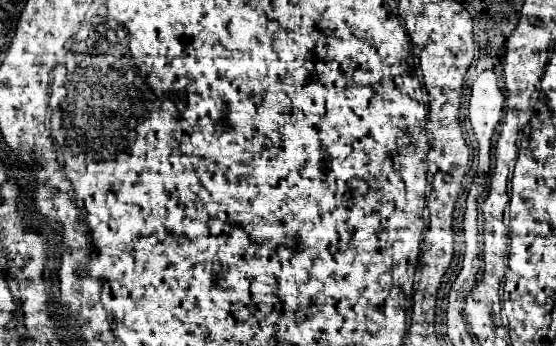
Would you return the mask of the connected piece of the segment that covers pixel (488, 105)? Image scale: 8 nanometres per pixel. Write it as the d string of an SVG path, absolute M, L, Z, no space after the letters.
M485 70L477 76L471 86L469 98L469 120L479 142L479 170L489 172L489 152L491 138L501 122L505 104L505 92L499 86L499 74L495 70Z

